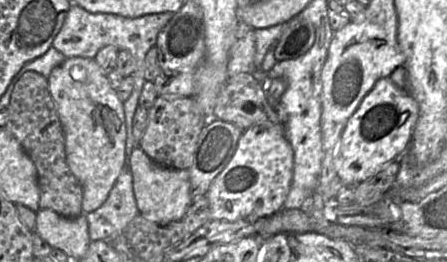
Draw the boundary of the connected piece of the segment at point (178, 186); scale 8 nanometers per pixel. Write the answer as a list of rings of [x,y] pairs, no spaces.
[[[137,146],[132,151],[128,168],[133,176],[133,191],[140,214],[161,225],[182,220],[193,201],[188,169],[175,169],[160,165]]]

